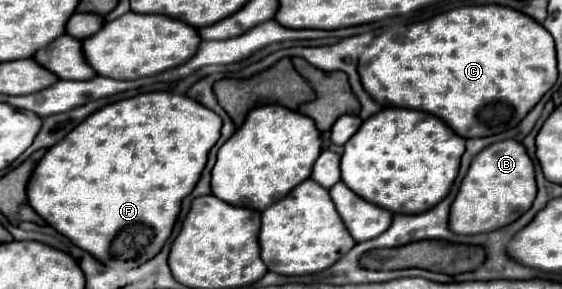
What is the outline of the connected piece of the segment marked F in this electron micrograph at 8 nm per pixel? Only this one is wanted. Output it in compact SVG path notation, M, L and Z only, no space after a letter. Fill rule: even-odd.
M154 91L107 104L87 116L59 144L47 150L33 172L27 198L33 210L81 250L115 270L137 268L151 260L171 236L181 200L195 188L209 150L219 140L221 118L183 94Z

